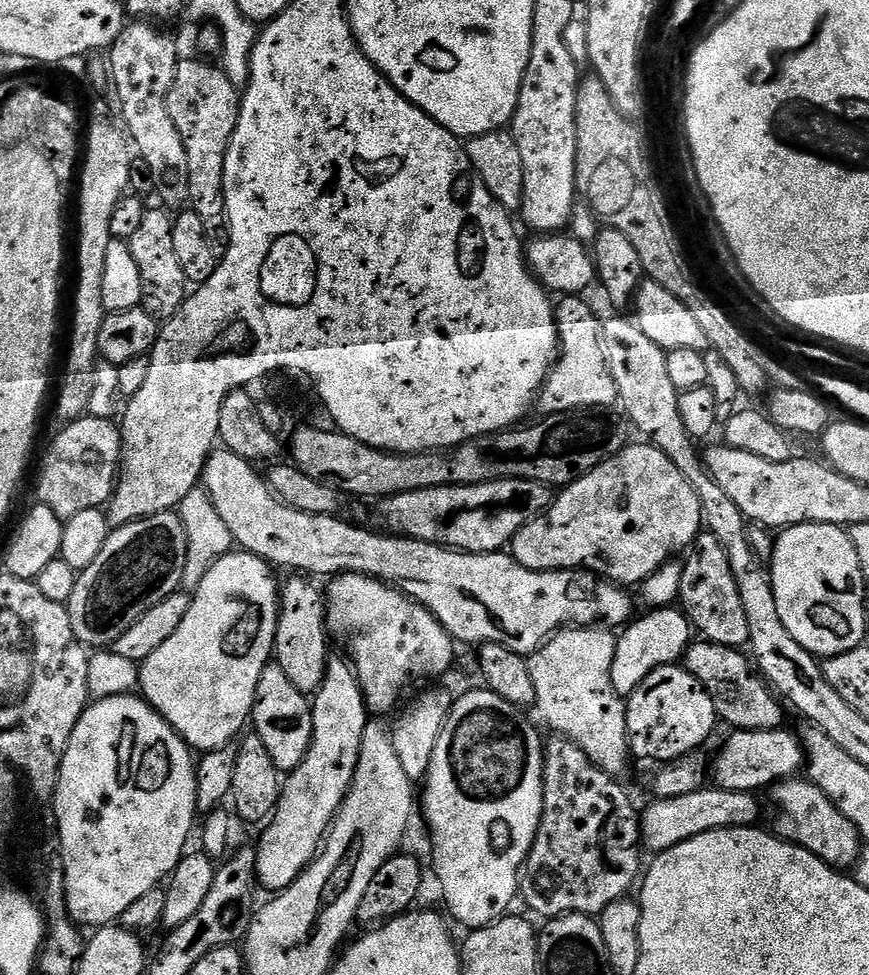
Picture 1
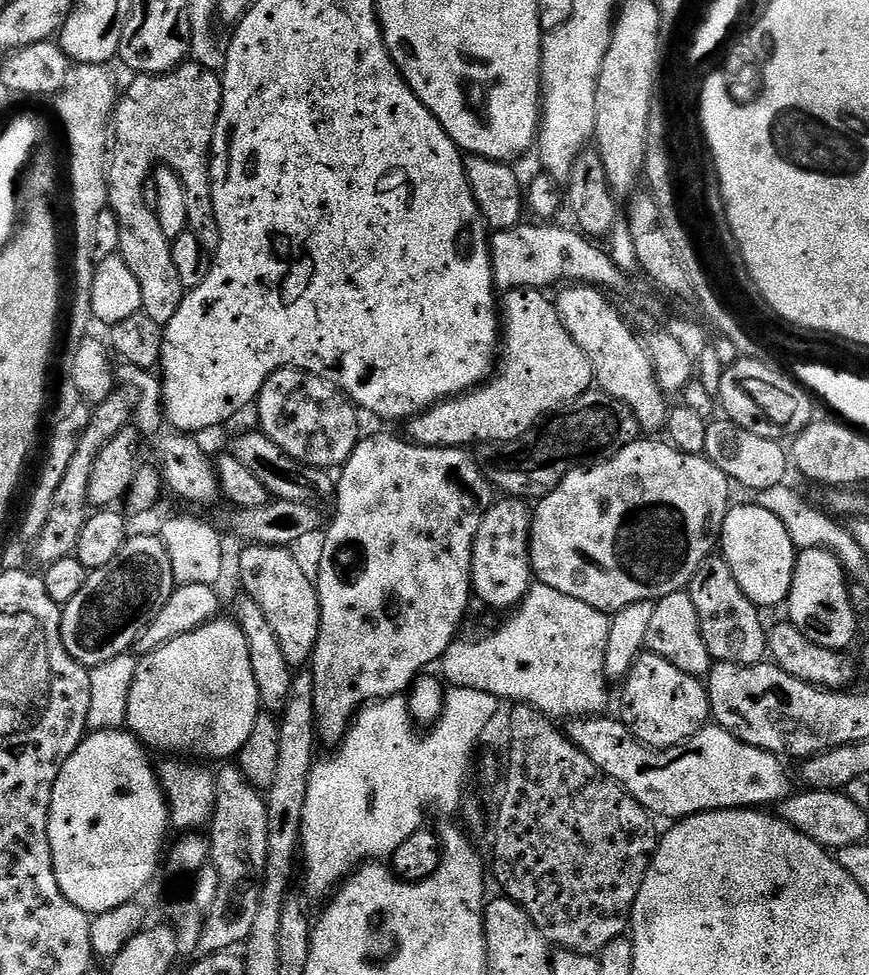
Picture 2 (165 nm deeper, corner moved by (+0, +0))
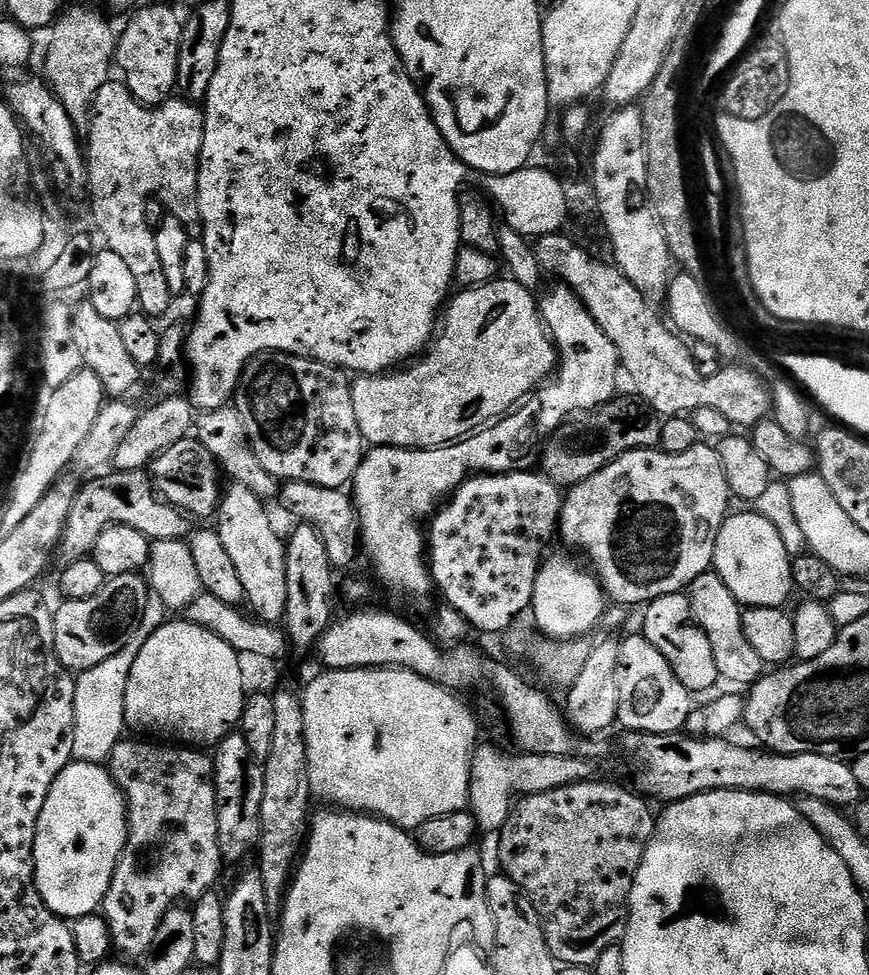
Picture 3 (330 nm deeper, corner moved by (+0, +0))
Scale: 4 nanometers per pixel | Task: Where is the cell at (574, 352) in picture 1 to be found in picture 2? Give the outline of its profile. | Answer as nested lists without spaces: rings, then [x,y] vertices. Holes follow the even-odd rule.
[[[514,288],[511,292],[503,293],[502,303],[499,305],[498,312],[502,317],[502,351],[498,356],[498,363],[495,365],[494,371],[483,384],[475,387],[470,392],[463,392],[460,396],[453,396],[447,400],[441,400],[438,404],[433,404],[427,412],[422,412],[418,416],[411,417],[407,421],[408,433],[407,439],[413,444],[421,444],[423,448],[464,448],[472,446],[468,444],[476,444],[475,446],[508,446],[511,440],[516,442],[523,441],[527,432],[533,431],[536,425],[541,423],[549,414],[555,413],[557,408],[564,407],[568,401],[578,398],[583,392],[589,391],[593,387],[592,367],[586,358],[586,354],[582,354],[582,349],[578,347],[578,342],[574,342],[574,338],[570,338],[570,334],[566,330],[566,326],[562,326],[562,318],[558,318],[558,310],[555,303],[551,299],[548,300],[543,291],[534,288]]]

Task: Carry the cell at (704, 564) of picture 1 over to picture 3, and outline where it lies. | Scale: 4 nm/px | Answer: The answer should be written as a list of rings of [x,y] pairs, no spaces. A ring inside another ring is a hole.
[[[715,570],[698,574],[694,582],[688,585],[686,595],[690,602],[692,618],[701,630],[710,638],[710,650],[714,650],[714,666],[718,666],[720,680],[729,680],[732,684],[751,686],[765,675],[766,665],[754,646],[746,638],[744,629],[745,609],[736,600],[734,594]]]

